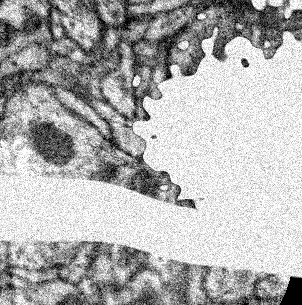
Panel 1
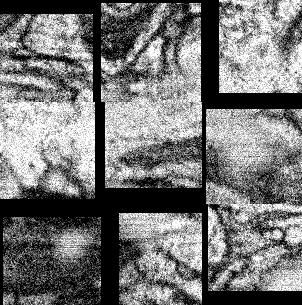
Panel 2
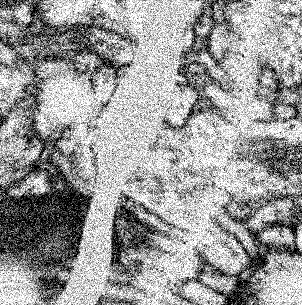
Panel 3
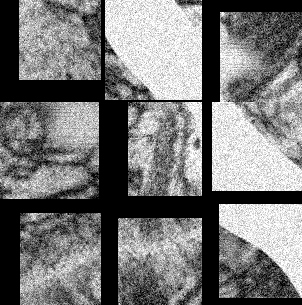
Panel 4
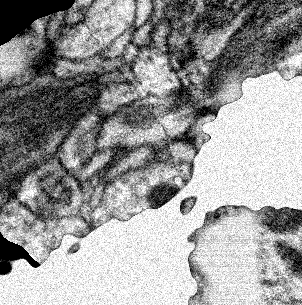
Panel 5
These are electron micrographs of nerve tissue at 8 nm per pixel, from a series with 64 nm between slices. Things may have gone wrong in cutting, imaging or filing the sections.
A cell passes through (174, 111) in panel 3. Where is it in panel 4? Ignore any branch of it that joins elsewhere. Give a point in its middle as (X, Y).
(92, 224)

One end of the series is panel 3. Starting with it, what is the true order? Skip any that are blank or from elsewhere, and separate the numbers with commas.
3, 2, 4, 5, 1

